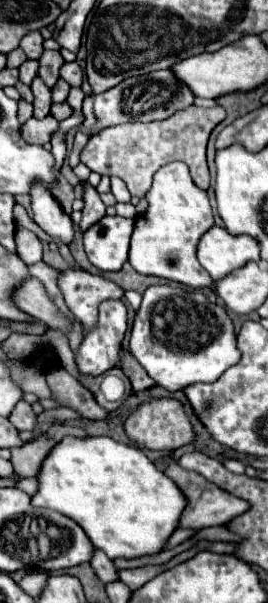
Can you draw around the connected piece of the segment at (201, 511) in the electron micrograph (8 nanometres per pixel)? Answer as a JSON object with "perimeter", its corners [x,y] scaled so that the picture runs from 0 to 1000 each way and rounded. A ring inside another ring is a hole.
{"perimeter":[[[653,765],[631,768],[631,774],[616,778],[616,788],[660,801],[660,808],[675,811],[675,818],[698,828],[698,841],[683,844],[683,851],[668,857],[675,877],[750,877],[750,874],[840,871],[862,861],[862,854],[899,854],[899,847],[922,847],[914,831],[899,831],[899,828],[884,828],[840,814],[817,814],[817,808],[780,801],[757,788],[735,788],[728,781],[690,781],[690,778],[660,774]]]}

